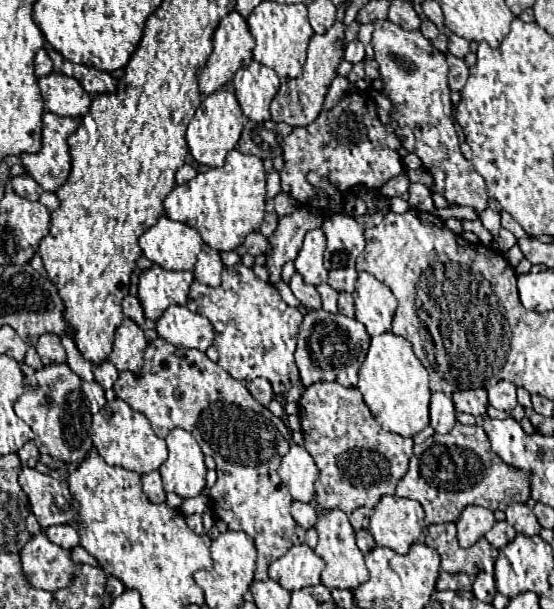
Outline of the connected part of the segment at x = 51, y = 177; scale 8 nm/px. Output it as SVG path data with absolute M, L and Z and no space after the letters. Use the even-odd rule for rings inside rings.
M46 113L42 121L42 151L20 155L20 159L28 175L32 175L44 191L56 193L70 175L70 151L66 139L70 133L76 131L80 119Z

